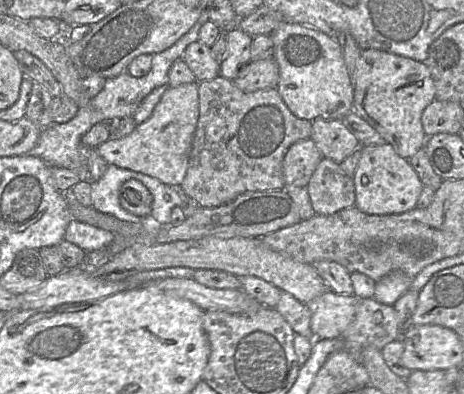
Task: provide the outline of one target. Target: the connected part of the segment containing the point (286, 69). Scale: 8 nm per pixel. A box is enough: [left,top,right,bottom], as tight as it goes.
[271,22,354,120]

